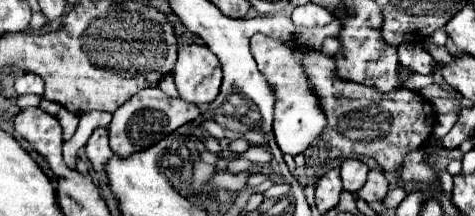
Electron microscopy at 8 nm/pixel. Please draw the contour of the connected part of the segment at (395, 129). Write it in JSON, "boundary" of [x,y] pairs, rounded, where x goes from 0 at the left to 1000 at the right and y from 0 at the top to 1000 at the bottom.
{"boundary":[[[638,227],[638,245],[638,319],[646,319],[646,356],[676,458],[680,514],[688,523],[688,579],[680,616],[638,708],[651,819],[663,819],[693,782],[693,745],[701,736],[731,736],[756,718],[789,736],[806,792],[836,792],[861,699],[882,690],[903,653],[920,532],[907,477],[882,431],[861,412],[802,431],[789,403],[718,375],[705,347],[705,273],[684,264],[676,236],[659,227]]]}

